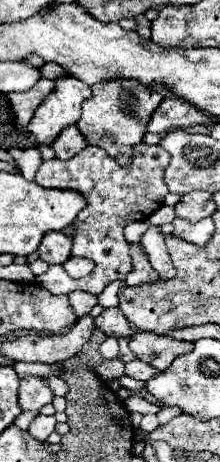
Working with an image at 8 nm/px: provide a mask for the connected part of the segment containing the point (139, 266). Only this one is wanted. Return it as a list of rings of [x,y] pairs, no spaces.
[[[134,244],[130,248],[130,254],[132,254],[134,270],[126,276],[126,284],[128,286],[142,286],[148,282],[158,282],[158,272],[150,266],[150,260],[146,258],[144,248],[140,244]]]

